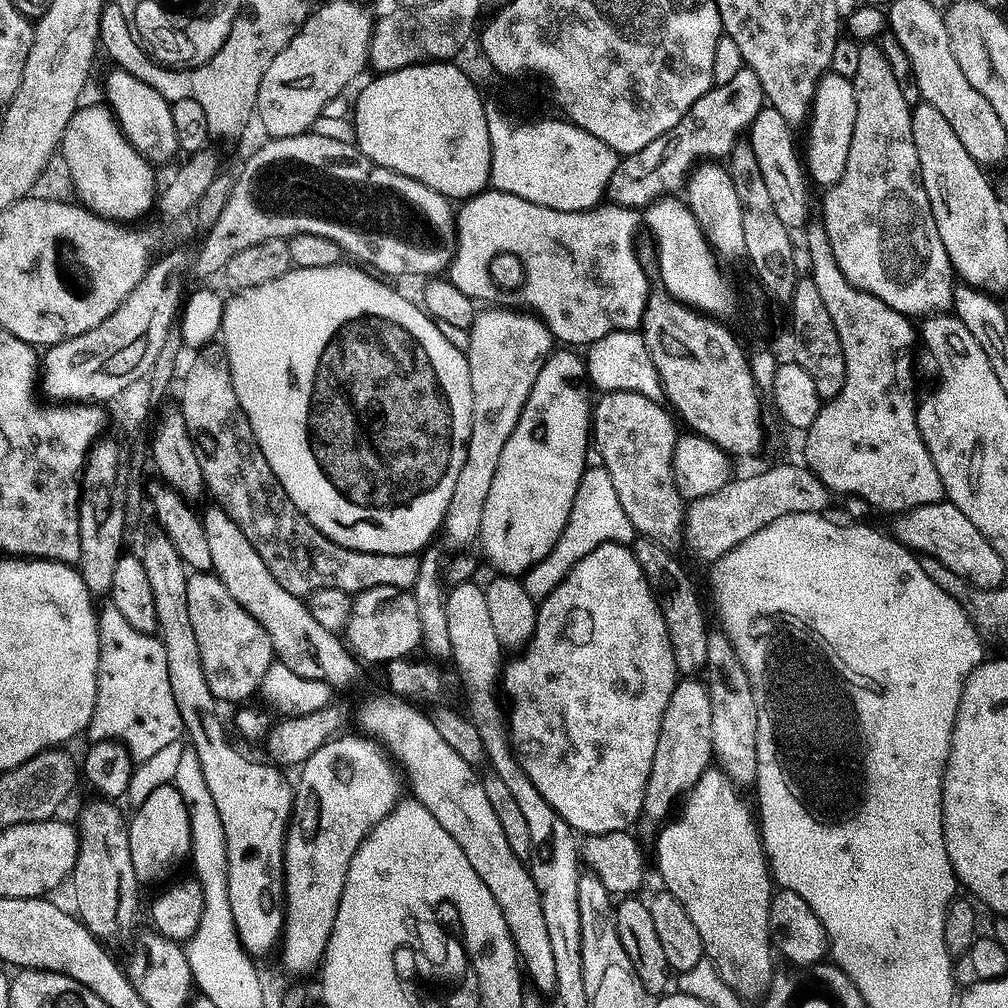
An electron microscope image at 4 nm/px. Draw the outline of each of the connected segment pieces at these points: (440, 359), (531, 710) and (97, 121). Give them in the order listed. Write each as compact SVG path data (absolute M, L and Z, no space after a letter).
M348 262L326 269L293 267L282 278L261 288L245 288L225 303L222 343L230 358L238 402L242 402L242 410L258 438L258 446L262 446L262 454L266 454L266 462L270 462L273 474L278 482L282 482L286 494L290 494L294 506L298 506L304 517L338 546L377 556L415 556L423 553L435 541L432 539L436 531L439 533L444 527L450 498L454 498L454 486L458 486L458 474L462 474L462 466L468 457L474 390L465 349L452 344L443 327L417 301L415 304L407 300L388 284L391 283L377 278L371 271Z
M609 542L595 548L586 559L578 562L572 573L561 582L539 605L537 630L527 641L526 651L516 661L509 663L502 672L502 688L512 699L510 708L510 743L524 767L524 773L534 782L538 794L554 806L554 810L572 827L573 832L588 838L609 836L615 832L635 829L636 819L645 811L644 800L654 766L654 754L658 754L658 738L662 730L662 718L670 698L674 694L678 677L681 675L674 658L674 646L670 640L670 630L666 628L666 618L660 609L660 602L652 591L647 574L642 570L635 551L623 548L620 542Z
M81 107L64 135L63 156L72 184L89 212L105 220L136 222L132 220L142 219L151 208L153 211L158 200L157 169L124 137L111 108Z

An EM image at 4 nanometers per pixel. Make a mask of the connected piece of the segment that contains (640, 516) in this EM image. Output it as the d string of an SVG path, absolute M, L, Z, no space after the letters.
M609 392L599 398L594 404L594 444L600 447L600 456L604 459L602 468L612 481L619 511L620 508L624 511L625 518L640 531L641 537L669 550L683 549L686 501L674 478L678 431L673 413L663 403L637 392Z

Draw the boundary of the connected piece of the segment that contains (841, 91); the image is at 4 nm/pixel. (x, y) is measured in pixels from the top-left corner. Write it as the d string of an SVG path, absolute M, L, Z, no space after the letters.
M829 74L816 87L816 101L812 104L810 129L812 137L808 140L808 156L806 152L806 168L811 179L821 184L821 189L827 190L842 182L842 174L846 174L846 162L850 162L850 142L854 142L854 122L858 122L858 98L853 81L835 74Z

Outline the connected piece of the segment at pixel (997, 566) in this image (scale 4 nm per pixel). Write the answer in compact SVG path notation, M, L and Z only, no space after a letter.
M941 502L915 508L913 512L905 512L899 517L896 524L895 539L913 553L938 558L946 570L954 570L963 580L969 580L973 588L995 590L1005 587L1004 572L1006 566L994 550L992 541L986 539L982 530L962 514L951 502Z

